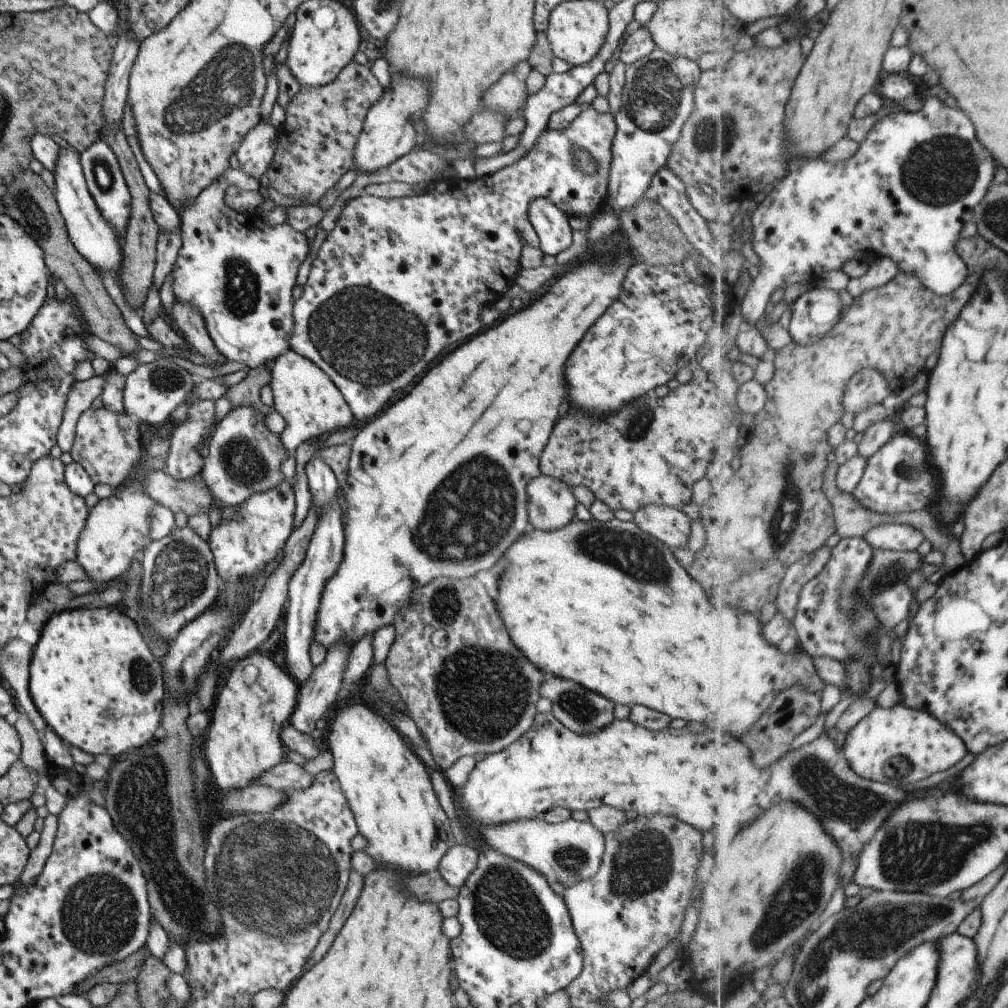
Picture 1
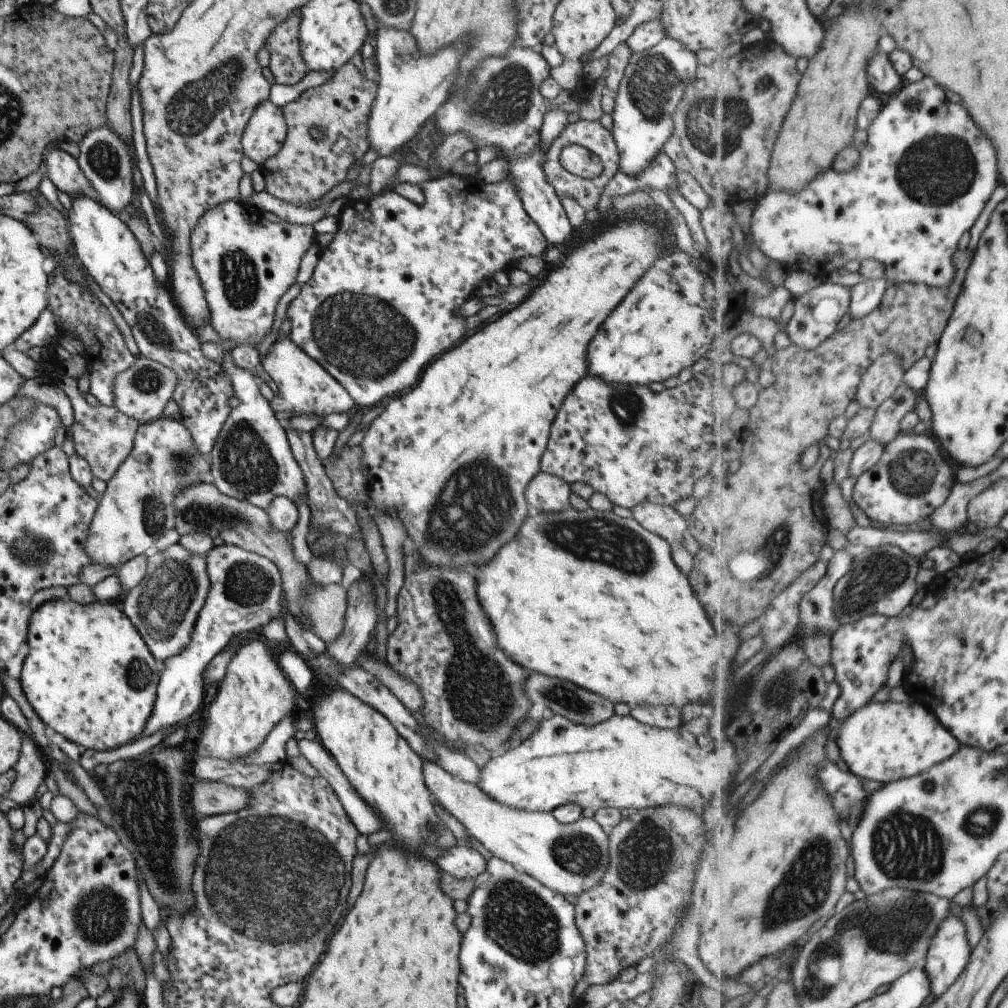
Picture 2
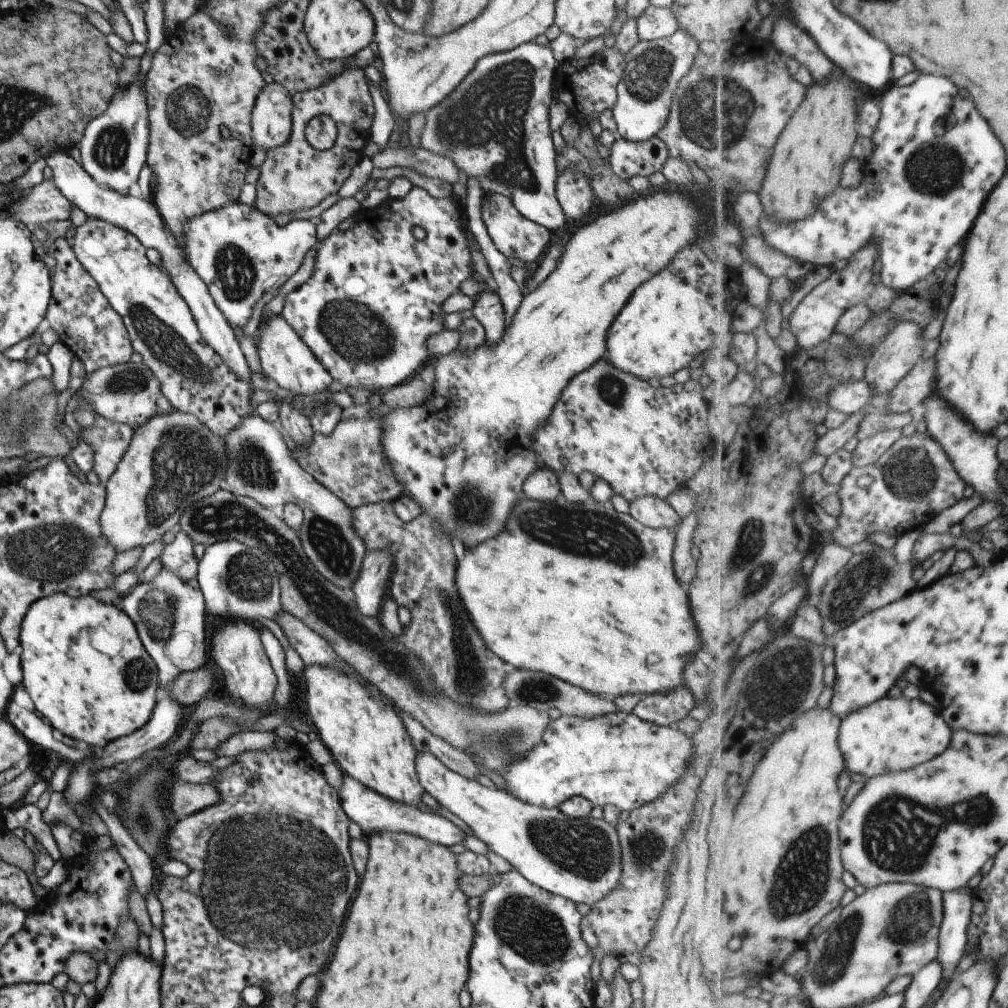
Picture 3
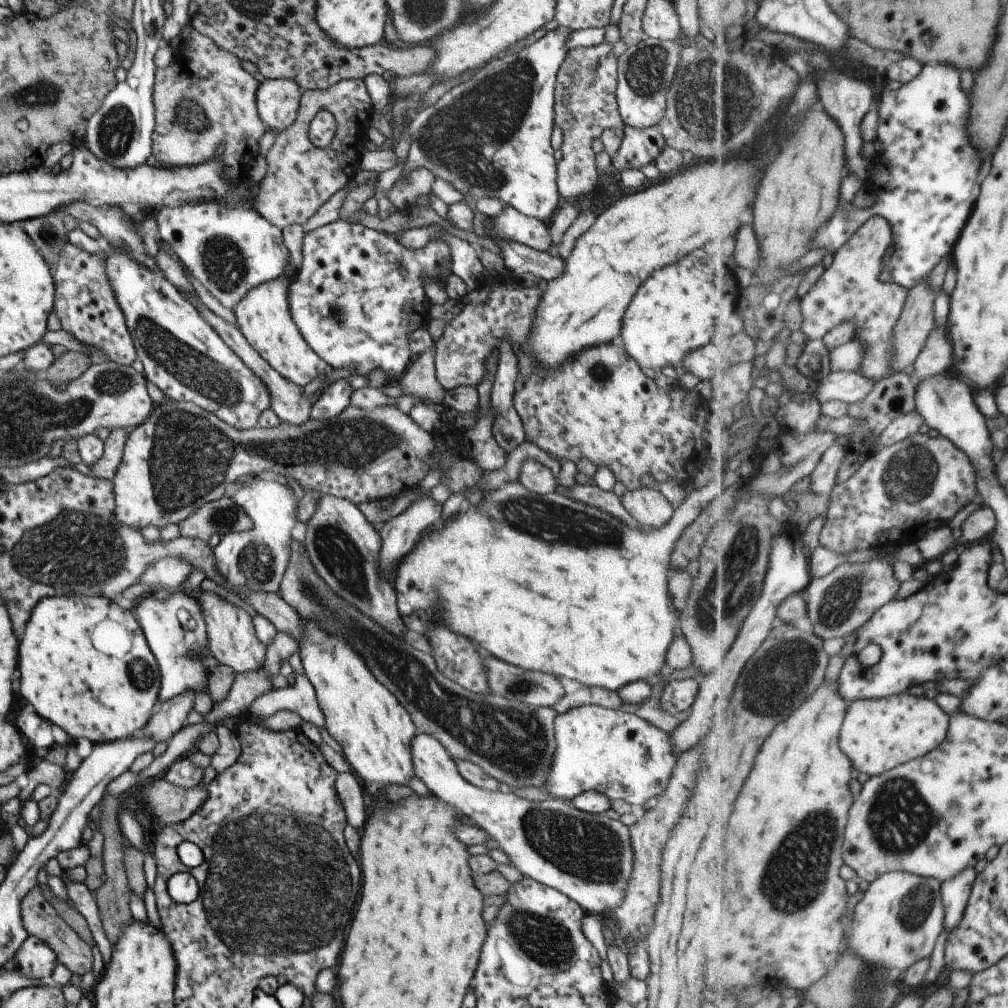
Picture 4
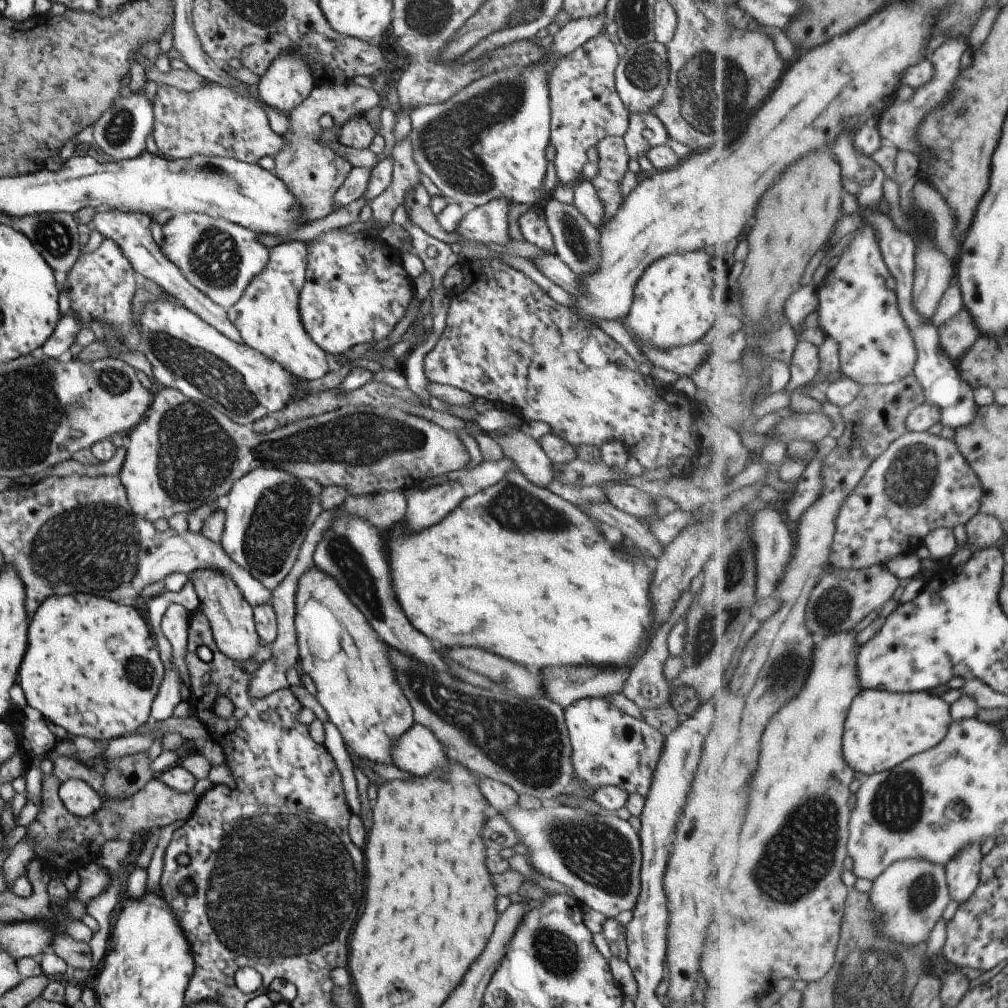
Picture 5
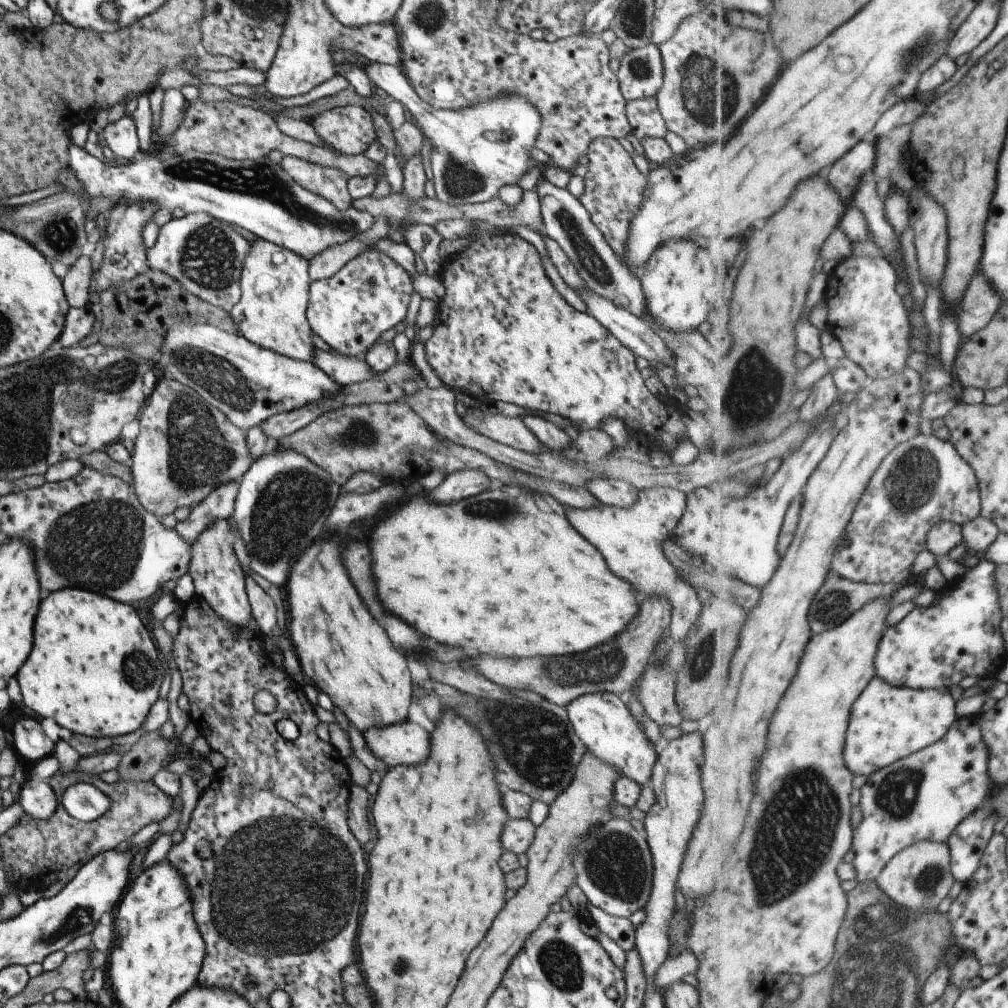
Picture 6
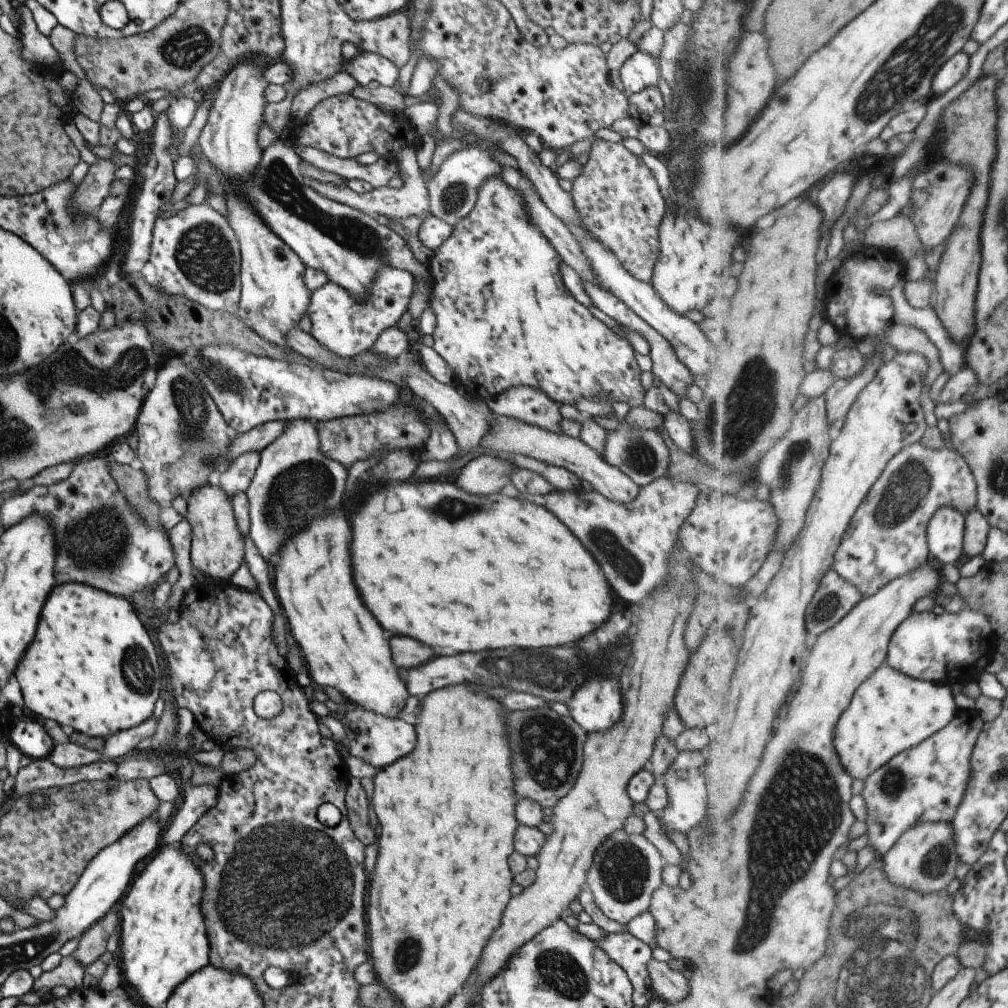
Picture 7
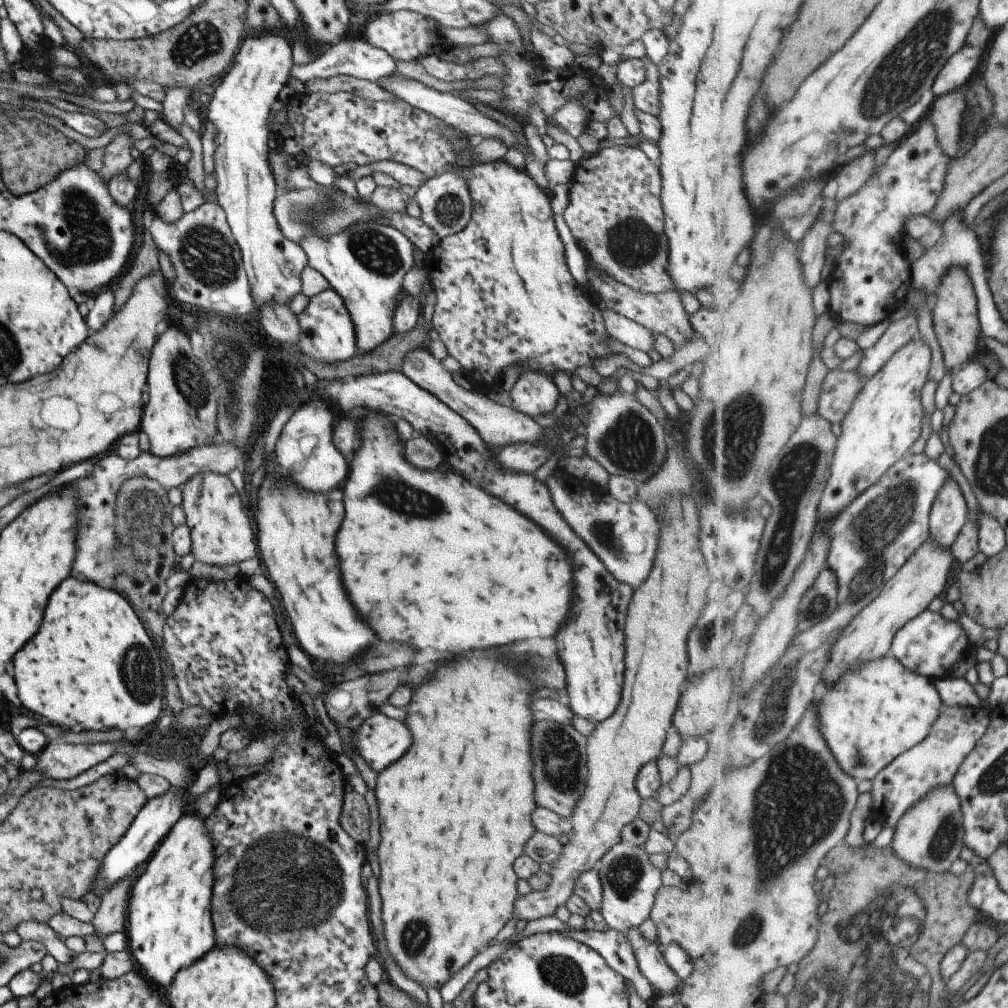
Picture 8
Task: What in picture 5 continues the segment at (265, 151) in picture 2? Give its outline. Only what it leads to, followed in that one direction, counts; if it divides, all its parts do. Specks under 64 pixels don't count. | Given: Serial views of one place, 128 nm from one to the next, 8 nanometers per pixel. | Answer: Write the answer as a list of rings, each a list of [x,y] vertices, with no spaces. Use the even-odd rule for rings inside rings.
[[[283,52],[269,64],[255,88],[263,104],[287,115],[309,95],[315,85],[305,60],[293,52]]]

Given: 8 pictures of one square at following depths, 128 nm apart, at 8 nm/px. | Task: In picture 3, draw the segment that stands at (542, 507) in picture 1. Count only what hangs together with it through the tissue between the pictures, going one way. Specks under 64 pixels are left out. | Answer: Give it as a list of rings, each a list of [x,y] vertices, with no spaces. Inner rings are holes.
[[[539,465],[522,482],[522,496],[536,501],[552,501],[560,493],[556,474],[545,466]]]

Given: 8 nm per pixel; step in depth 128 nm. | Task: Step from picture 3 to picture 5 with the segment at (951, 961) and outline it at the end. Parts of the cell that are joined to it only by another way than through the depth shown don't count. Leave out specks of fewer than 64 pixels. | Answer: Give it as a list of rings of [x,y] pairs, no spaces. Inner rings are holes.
[[[967,845],[946,864],[951,896],[959,904],[978,889],[984,857],[981,845]]]

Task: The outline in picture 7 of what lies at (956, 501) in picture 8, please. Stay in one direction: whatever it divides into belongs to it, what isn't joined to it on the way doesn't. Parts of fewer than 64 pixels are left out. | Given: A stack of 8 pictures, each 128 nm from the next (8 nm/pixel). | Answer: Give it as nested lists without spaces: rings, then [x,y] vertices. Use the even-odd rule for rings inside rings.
[[[957,507],[939,508],[930,520],[928,538],[931,557],[940,565],[952,564],[964,554],[966,516]]]

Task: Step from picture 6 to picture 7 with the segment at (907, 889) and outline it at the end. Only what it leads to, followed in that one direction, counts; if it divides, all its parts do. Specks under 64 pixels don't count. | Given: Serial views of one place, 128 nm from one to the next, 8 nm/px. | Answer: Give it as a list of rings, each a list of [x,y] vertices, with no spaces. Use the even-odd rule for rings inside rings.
[[[923,821],[907,829],[897,844],[883,856],[884,869],[888,878],[896,885],[919,889],[926,893],[939,892],[947,888],[953,882],[955,870],[961,862],[954,832],[951,821],[936,823]]]

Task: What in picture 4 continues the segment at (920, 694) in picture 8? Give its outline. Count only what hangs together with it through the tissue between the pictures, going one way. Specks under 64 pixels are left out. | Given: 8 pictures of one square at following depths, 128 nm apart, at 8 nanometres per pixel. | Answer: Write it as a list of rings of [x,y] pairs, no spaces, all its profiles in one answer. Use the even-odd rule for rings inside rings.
[[[901,693],[882,699],[859,699],[846,712],[840,746],[855,769],[872,777],[930,753],[946,740],[949,724],[949,714],[931,697]]]

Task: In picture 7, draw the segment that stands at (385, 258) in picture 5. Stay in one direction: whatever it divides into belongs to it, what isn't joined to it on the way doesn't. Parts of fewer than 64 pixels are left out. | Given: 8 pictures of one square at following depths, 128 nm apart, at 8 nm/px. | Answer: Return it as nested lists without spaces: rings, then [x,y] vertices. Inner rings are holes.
[[[381,267],[376,271],[374,286],[364,303],[355,302],[346,290],[327,282],[310,294],[306,308],[311,324],[309,334],[332,355],[342,359],[353,359],[369,351],[379,333],[388,326],[395,325],[401,318],[401,314],[407,308],[412,288],[412,274],[391,267]]]

